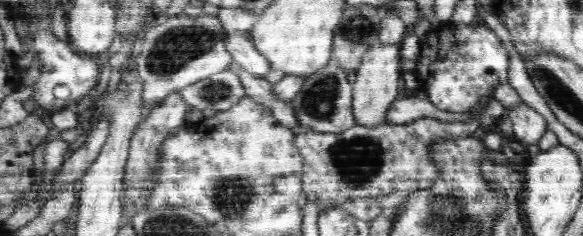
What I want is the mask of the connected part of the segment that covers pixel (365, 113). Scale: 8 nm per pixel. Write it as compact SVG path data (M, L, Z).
M374 44L361 58L361 65L356 69L356 79L351 83L353 91L353 114L356 124L367 128L380 127L388 123L388 113L400 93L400 78L403 77L401 68L401 45Z

